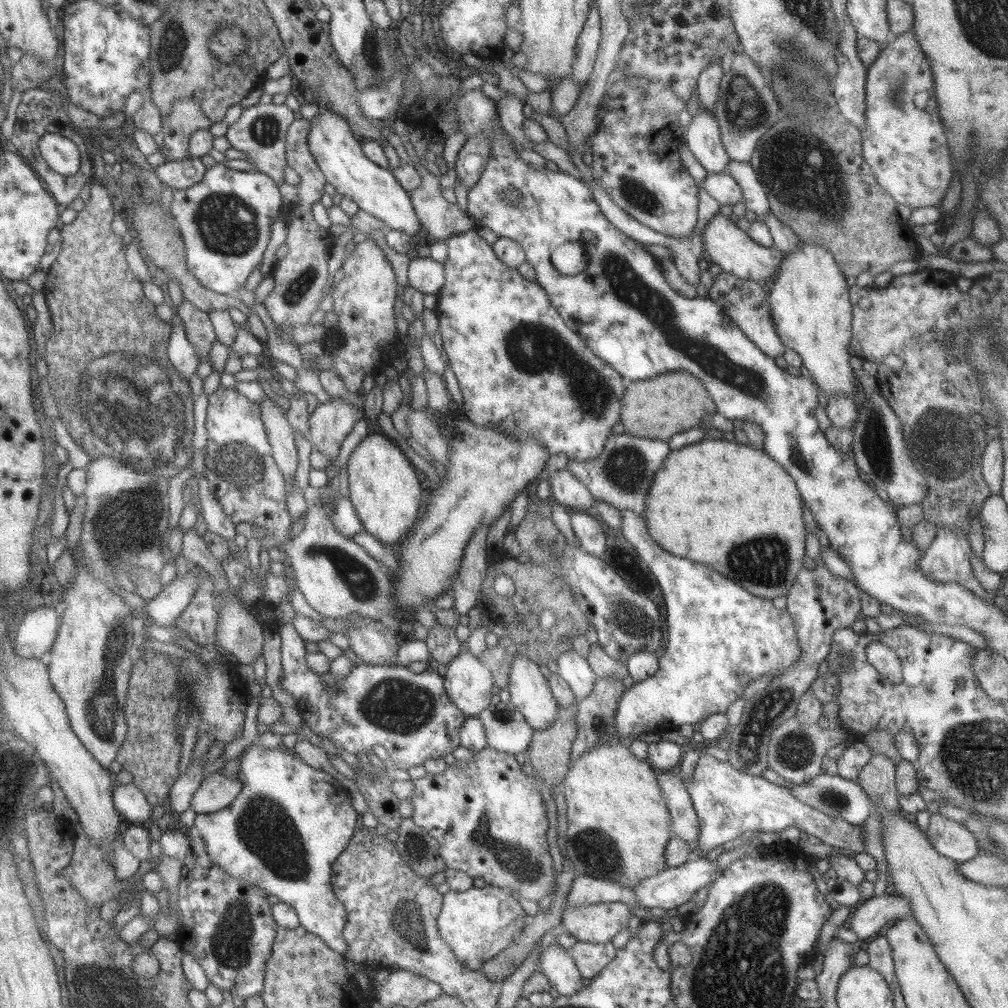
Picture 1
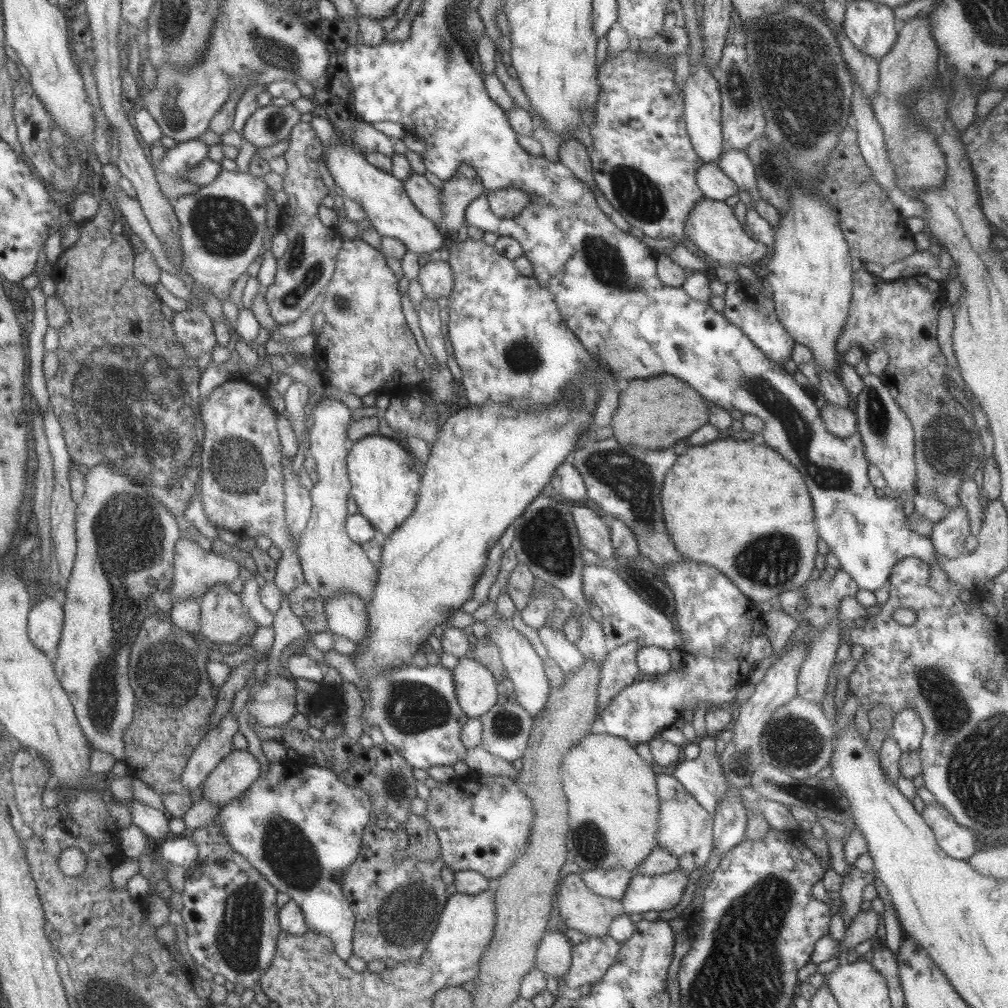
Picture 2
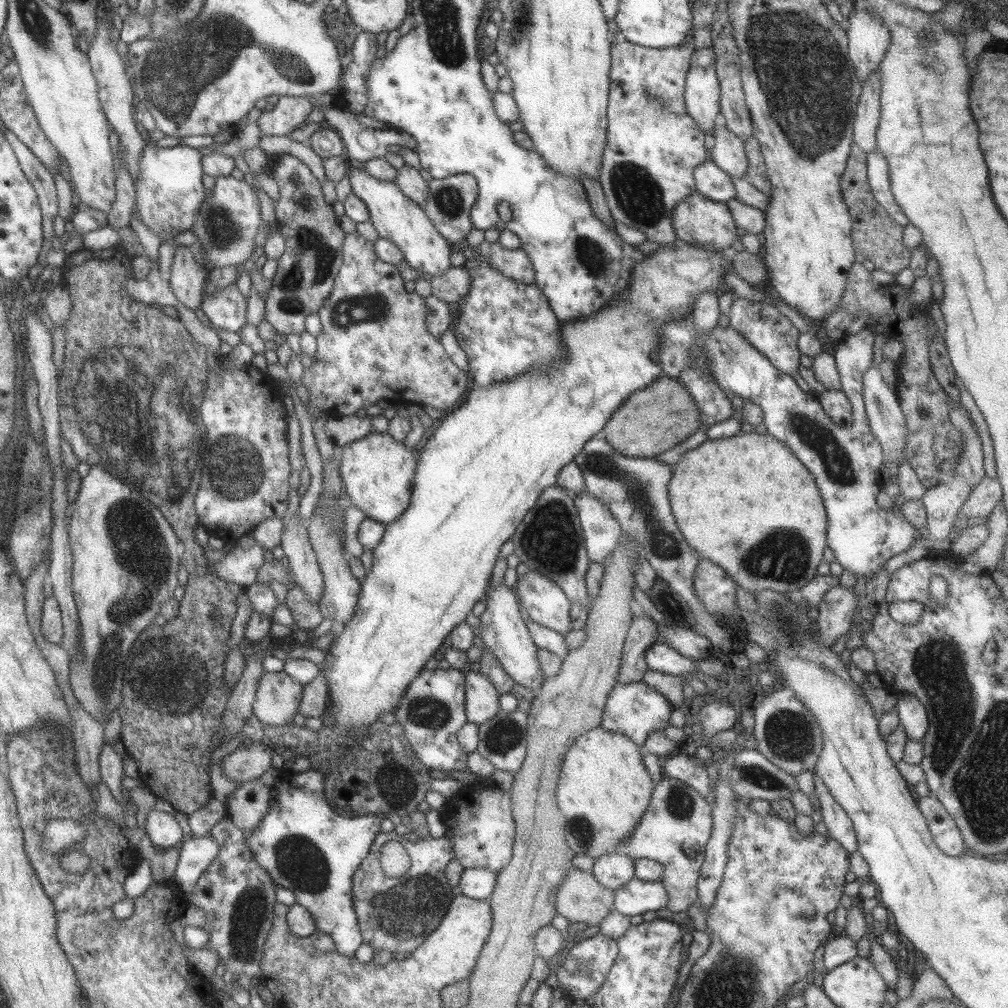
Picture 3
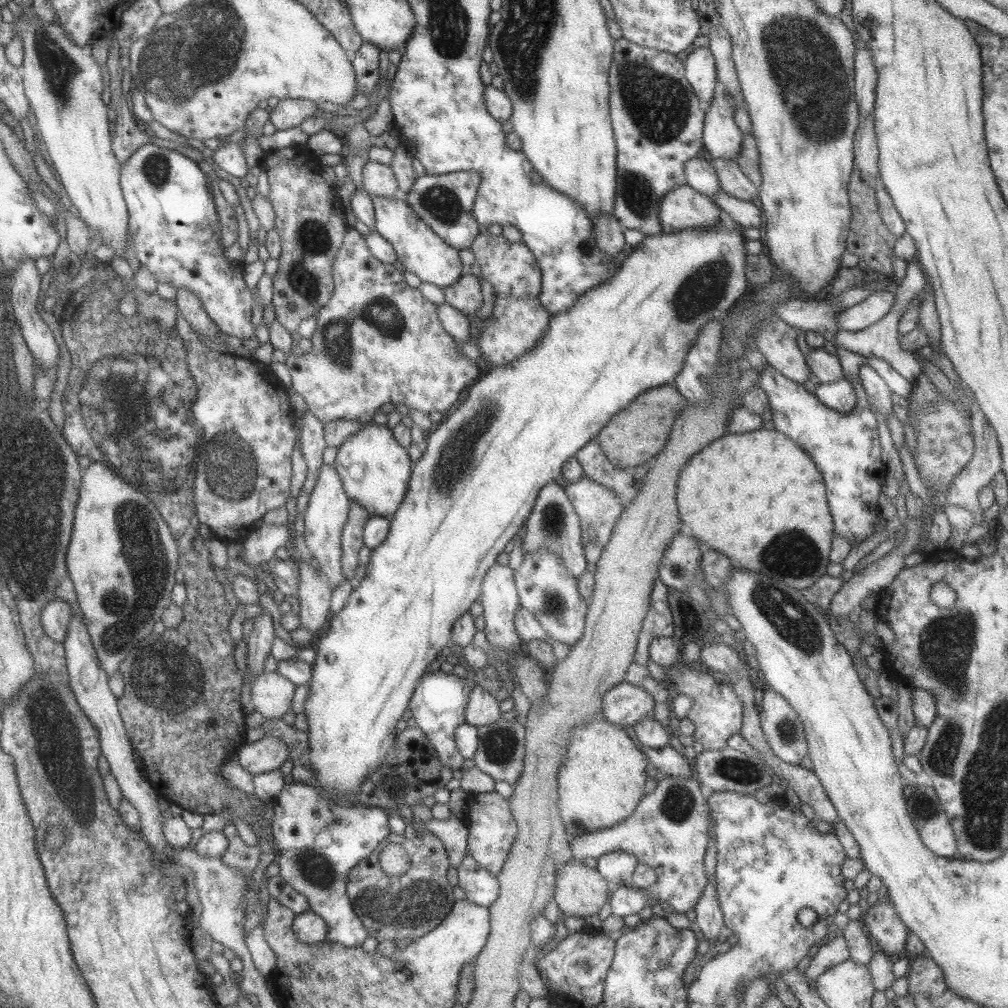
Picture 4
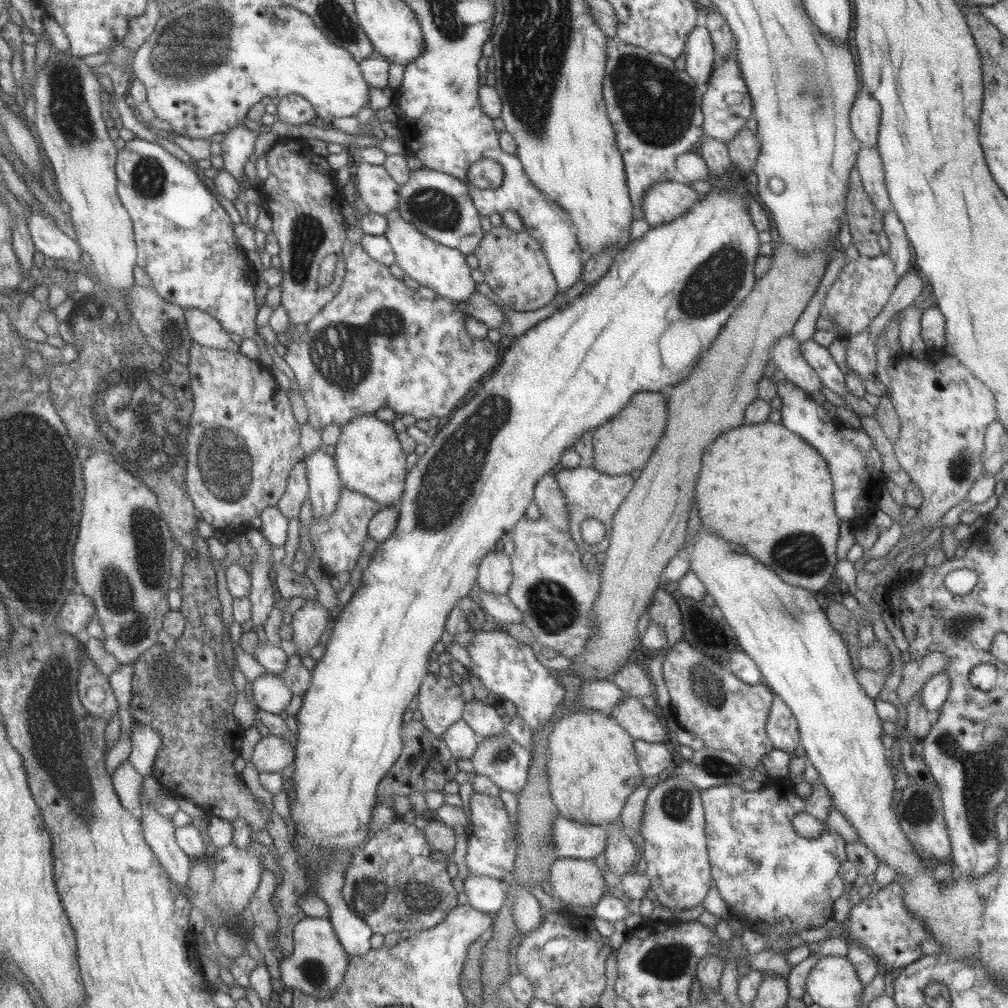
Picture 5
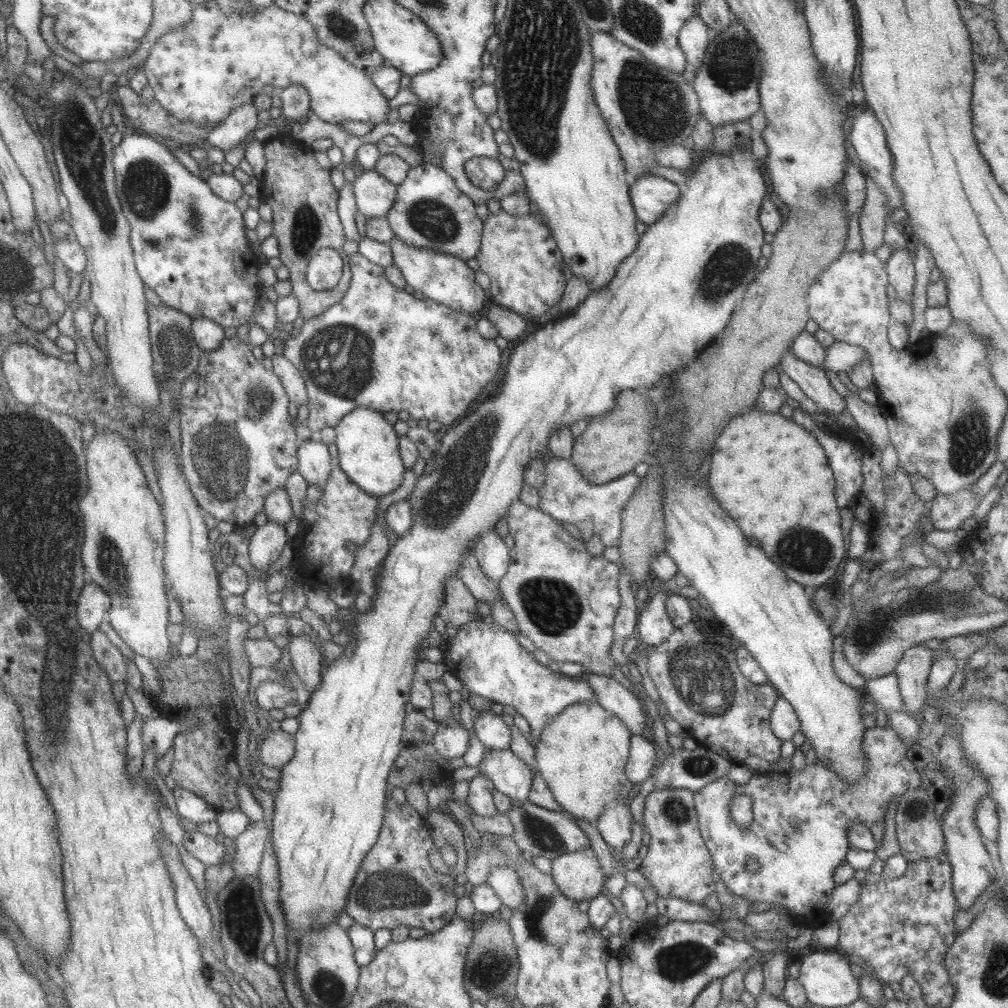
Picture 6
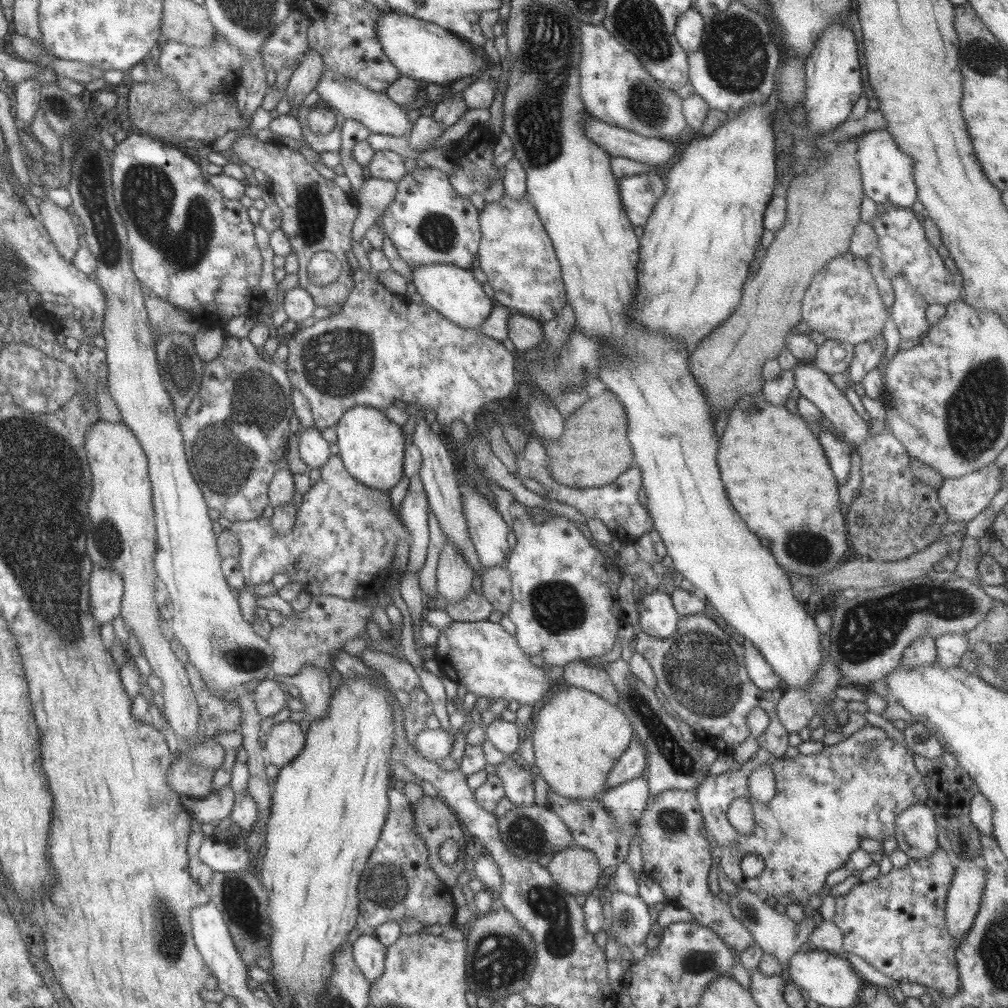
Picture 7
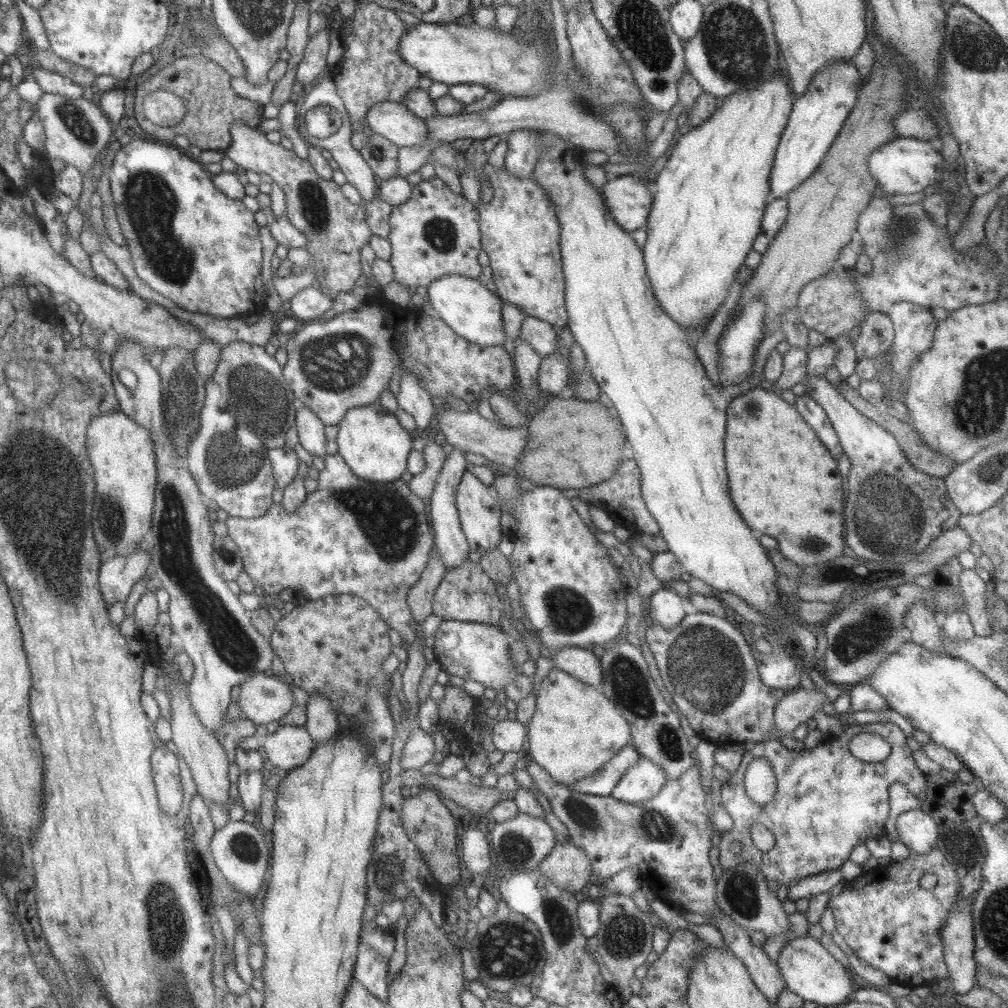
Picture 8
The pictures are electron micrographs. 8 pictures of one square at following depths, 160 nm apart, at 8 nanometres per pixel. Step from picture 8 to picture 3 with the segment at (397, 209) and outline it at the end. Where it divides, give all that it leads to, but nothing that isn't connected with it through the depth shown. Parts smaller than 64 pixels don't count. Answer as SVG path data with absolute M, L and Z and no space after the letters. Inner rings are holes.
M459 173L457 175L447 175L443 179L432 179L427 182L427 186L428 191L425 204L422 207L423 212L429 217L437 233L447 242L455 247L463 245L465 236L473 228L469 208L473 206L477 198L476 179L469 174Z

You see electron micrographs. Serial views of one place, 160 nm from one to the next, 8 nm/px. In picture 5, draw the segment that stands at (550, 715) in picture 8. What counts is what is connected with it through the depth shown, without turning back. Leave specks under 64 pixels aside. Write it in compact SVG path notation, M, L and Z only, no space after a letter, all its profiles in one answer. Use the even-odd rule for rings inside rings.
M584 708L561 717L559 722L553 725L553 731L548 735L546 769L549 792L557 807L558 815L578 823L593 825L609 825L618 821L627 796L641 785L641 780L644 778L637 764L633 739L629 734L609 715Z

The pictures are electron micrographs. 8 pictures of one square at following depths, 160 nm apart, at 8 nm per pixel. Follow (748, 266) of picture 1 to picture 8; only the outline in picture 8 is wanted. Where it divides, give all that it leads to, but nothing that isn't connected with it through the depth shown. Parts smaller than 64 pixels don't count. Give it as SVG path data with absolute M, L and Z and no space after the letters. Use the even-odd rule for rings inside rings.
M638 176L610 177L600 189L615 224L631 234L646 224L646 218L655 194L655 183L649 183Z

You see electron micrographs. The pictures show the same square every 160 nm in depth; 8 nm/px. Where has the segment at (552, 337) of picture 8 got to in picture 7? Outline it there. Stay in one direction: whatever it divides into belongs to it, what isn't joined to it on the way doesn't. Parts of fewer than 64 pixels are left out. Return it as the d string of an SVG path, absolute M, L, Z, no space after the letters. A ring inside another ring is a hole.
M512 312L507 317L507 336L515 350L529 352L535 348L543 335L541 322L529 316Z

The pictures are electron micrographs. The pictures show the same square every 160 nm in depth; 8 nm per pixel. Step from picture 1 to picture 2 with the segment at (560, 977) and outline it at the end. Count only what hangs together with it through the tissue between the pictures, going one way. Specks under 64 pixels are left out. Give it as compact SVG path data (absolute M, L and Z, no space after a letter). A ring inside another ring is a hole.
M559 930L545 933L537 947L533 968L540 970L546 977L562 977L570 967L571 947L572 945L567 941L567 937L563 935L563 933L559 932Z

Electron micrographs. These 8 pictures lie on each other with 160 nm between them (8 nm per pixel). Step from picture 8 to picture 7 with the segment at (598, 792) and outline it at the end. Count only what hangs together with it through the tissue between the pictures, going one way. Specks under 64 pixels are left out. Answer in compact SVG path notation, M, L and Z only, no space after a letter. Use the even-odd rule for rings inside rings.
M632 738L626 751L616 759L614 767L608 772L606 790L626 780L645 774L646 752L639 740Z

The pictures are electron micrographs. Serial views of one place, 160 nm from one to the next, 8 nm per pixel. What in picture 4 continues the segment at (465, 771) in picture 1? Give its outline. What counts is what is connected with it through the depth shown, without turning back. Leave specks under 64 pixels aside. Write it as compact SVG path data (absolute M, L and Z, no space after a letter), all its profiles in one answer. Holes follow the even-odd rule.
M493 790L468 794L466 805L466 816L462 820L468 830L466 853L468 852L473 857L477 865L496 876L506 862L510 846L517 834L516 822L510 813L508 800Z

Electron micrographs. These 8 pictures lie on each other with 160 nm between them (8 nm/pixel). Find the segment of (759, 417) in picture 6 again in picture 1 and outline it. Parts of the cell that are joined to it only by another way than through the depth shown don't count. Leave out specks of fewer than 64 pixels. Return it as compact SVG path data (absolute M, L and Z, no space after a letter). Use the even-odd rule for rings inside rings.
M712 436L701 439L691 446L681 447L670 450L669 454L663 457L661 466L657 468L651 484L649 485L643 509L644 525L646 526L648 535L653 542L660 546L662 550L679 558L686 558L693 562L702 564L712 568L713 571L729 578L732 582L739 584L741 588L745 588L749 594L757 596L757 598L765 598L772 600L777 596L786 596L797 576L797 572L803 567L801 558L804 552L804 540L807 534L803 527L803 519L801 519L801 499L795 486L794 480L775 462L763 448L753 448L751 445L742 445L733 441L726 441L722 437Z

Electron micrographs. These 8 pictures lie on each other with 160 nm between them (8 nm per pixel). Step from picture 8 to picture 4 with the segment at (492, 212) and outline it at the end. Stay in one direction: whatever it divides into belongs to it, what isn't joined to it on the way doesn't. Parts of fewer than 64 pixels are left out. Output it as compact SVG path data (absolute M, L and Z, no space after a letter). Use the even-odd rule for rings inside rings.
M478 234L468 250L473 253L475 262L480 266L482 278L491 284L495 293L520 299L537 299L540 293L541 273L531 251L523 242L509 242L502 234Z

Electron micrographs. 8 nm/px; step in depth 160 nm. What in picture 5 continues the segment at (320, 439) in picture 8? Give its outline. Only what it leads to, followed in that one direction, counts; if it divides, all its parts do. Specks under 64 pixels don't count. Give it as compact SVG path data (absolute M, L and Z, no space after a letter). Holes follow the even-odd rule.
M320 447L301 461L307 467L308 499L314 518L327 518L335 512L341 494L342 483L334 457Z

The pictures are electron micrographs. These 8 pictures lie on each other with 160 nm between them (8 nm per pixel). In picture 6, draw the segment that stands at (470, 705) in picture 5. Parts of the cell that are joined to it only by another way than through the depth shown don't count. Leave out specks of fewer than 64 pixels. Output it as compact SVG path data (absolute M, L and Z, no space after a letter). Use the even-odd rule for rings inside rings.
M481 711L473 720L473 730L479 742L488 749L504 749L509 746L509 726L503 722L501 715Z

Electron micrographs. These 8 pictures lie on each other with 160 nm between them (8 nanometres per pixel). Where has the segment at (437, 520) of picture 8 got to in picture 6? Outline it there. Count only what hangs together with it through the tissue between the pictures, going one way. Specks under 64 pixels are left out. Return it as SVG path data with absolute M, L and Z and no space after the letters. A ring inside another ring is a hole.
M456 575L447 578L447 583L443 587L443 603L437 614L443 623L452 625L454 628L481 620L474 596Z

